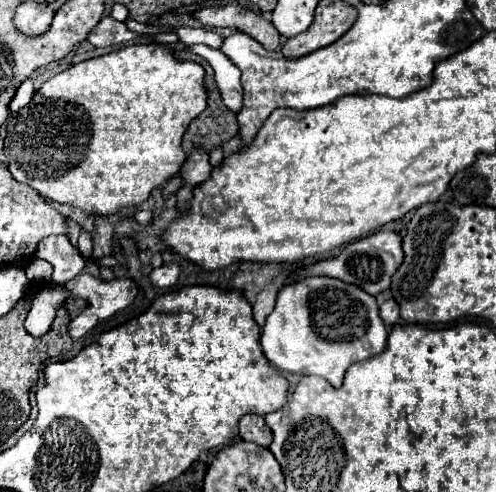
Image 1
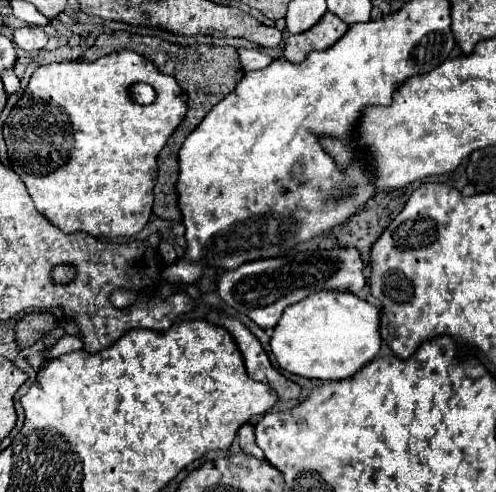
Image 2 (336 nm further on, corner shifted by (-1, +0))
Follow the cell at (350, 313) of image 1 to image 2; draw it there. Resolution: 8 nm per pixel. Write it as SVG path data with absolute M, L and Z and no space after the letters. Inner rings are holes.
M313 292L311 296L307 296L307 300L285 308L271 336L271 352L275 354L281 368L303 378L319 380L343 380L353 376L357 370L361 370L363 364L371 362L377 356L379 346L379 310L373 304L347 292Z

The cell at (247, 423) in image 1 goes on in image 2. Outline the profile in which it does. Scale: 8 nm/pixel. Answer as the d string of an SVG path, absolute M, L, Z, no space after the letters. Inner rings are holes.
M243 424L239 428L239 444L243 448L245 454L251 454L251 456L259 456L263 458L263 452L257 448L255 444L255 434L253 434L253 426L251 424Z

